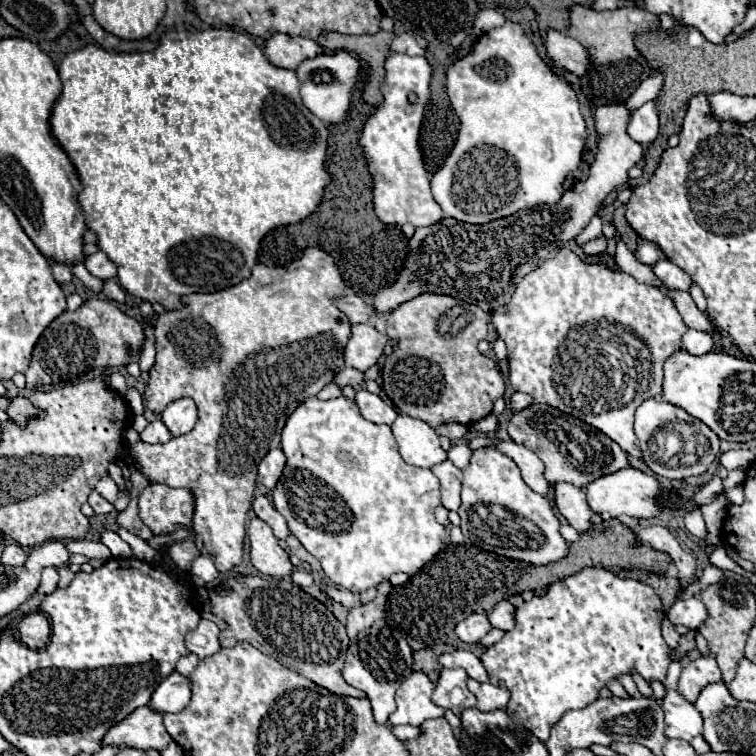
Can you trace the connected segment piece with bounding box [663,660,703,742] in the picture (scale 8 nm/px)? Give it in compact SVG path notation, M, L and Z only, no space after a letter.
M671 660L669 664L669 670L667 670L667 678L665 678L665 686L669 688L667 690L667 696L663 700L663 712L665 712L665 734L667 738L681 738L681 740L691 740L695 736L701 734L703 730L703 720L701 720L701 714L695 710L693 704L689 704L681 694L677 694L677 680L679 680L679 674L681 674L681 660Z

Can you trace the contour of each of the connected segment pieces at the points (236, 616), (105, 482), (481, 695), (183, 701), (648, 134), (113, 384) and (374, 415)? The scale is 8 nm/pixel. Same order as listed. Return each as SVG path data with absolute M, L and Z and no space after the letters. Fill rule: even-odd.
M237 576L229 578L225 586L231 590L227 596L219 596L213 590L209 594L213 602L213 614L221 616L229 624L229 628L219 636L221 646L249 642L263 654L273 656L289 670L313 680L333 694L365 698L363 690L351 688L341 676L345 652L349 646L345 626L319 600L315 600L289 580Z
M109 476L101 478L101 480L97 482L95 490L97 490L105 500L109 500L109 502L115 502L115 500L117 500L117 484L115 484Z
M471 678L467 680L467 686L477 696L477 708L481 712L491 712L491 710L497 710L497 708L503 710L509 702L509 692L505 688L493 686L489 682L481 684L481 682L471 680Z
M173 672L169 678L165 678L165 682L161 682L161 686L157 686L149 706L157 712L167 714L183 710L189 702L191 702L189 678L179 672Z
M647 102L641 108L637 108L631 116L629 136L639 144L651 144L659 134L659 114L655 108L655 102Z
M115 372L111 374L109 386L111 389L115 390L118 394L125 397L127 391L127 385L125 377L120 372Z
M359 390L355 396L355 402L361 410L361 416L375 424L393 424L397 418L397 412L393 406L385 404L377 394L371 394L369 390Z

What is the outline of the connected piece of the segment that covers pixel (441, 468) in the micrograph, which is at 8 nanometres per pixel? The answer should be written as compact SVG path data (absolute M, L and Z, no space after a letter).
M445 460L441 464L435 464L431 472L441 482L441 504L447 510L459 510L459 492L461 492L461 470L453 466L451 460Z

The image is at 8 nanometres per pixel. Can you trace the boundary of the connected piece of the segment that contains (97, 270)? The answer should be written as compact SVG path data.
M101 250L95 252L95 254L91 254L91 256L85 260L85 266L87 266L87 270L89 270L93 276L103 278L103 280L111 280L111 278L117 276L117 266L115 266L115 262L111 262L109 256L107 256L105 252L101 252Z

